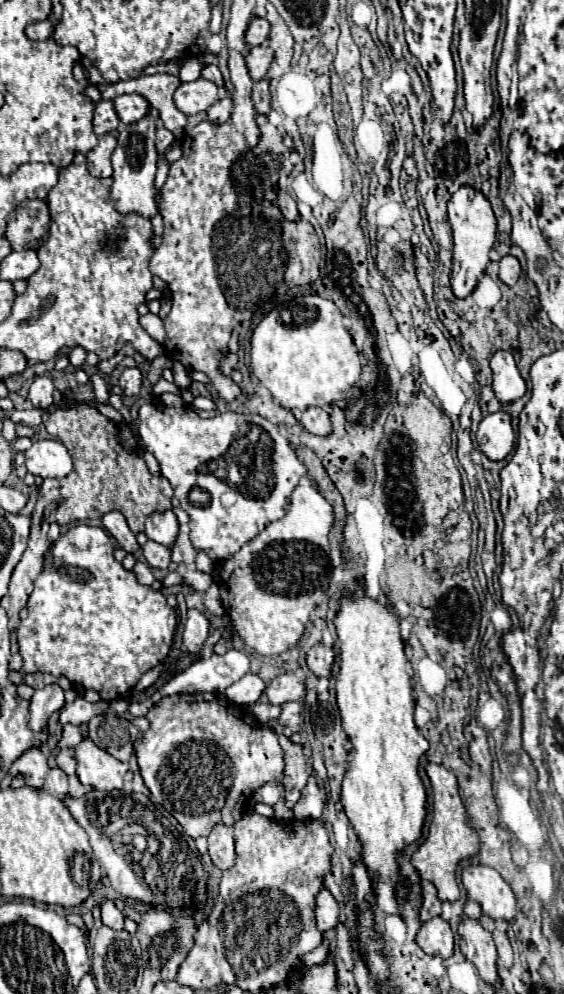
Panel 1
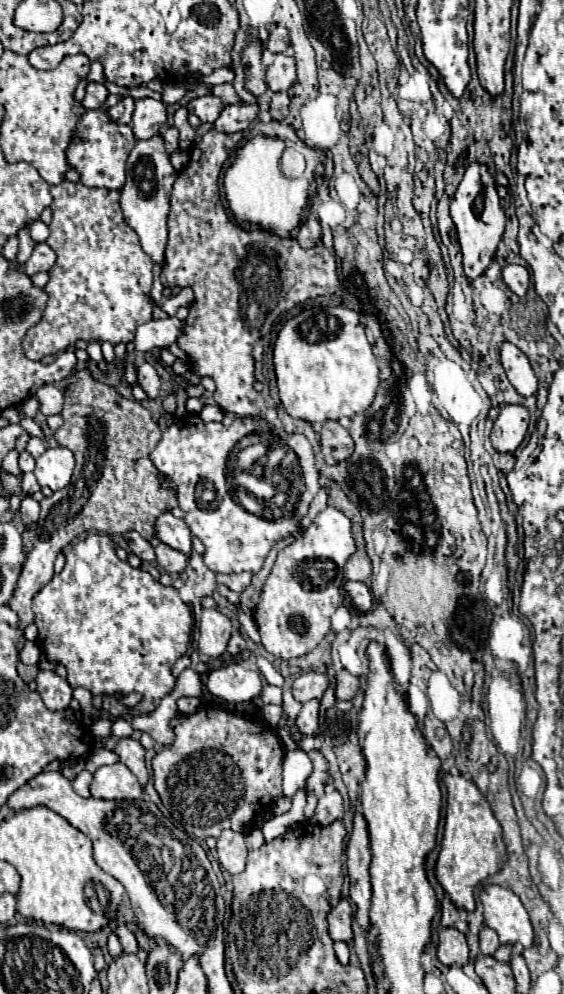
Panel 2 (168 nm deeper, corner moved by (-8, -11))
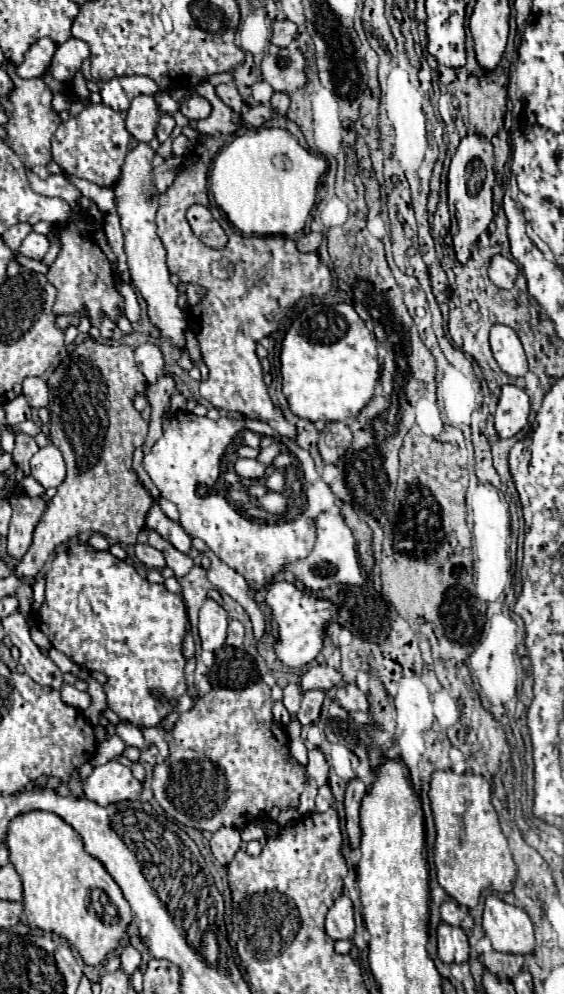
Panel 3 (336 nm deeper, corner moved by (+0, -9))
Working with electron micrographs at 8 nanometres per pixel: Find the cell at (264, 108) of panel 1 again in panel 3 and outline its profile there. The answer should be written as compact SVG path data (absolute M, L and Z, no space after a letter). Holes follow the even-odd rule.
M274 93L272 95L272 109L276 115L286 115L290 107L290 97L286 93Z

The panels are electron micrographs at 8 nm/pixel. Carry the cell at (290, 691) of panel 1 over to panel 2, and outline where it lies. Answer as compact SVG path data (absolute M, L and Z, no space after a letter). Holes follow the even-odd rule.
M304 673L300 677L294 679L292 683L292 695L296 701L300 703L306 703L310 699L322 699L326 687L330 685L328 681L328 675L322 675L322 673Z

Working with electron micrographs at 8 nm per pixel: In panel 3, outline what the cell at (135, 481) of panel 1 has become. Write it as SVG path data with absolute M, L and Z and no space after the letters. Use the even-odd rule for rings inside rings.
M92 337L84 339L74 347L70 355L66 355L54 373L48 379L50 389L50 441L62 451L64 461L68 465L66 481L58 487L56 497L50 499L42 521L36 525L32 547L26 557L18 563L16 575L24 579L24 585L16 591L20 599L20 613L30 613L32 605L32 581L44 569L50 555L70 539L80 533L102 533L114 543L134 545L136 535L142 531L146 523L146 513L152 507L152 495L140 483L136 471L132 469L132 453L140 447L148 435L148 423L134 409L132 399L146 391L146 377L134 361L134 349L126 343L100 343Z

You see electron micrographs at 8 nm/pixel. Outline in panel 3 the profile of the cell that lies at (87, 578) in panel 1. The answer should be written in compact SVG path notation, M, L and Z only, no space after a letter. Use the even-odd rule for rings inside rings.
M60 551L46 573L46 599L38 611L40 631L50 639L52 647L68 655L76 665L104 673L108 677L104 683L108 707L122 721L138 727L162 725L186 693L186 657L182 655L186 625L186 605L180 595L170 593L164 585L148 583L132 565L116 559L110 551L82 553L82 557L66 557L66 551Z

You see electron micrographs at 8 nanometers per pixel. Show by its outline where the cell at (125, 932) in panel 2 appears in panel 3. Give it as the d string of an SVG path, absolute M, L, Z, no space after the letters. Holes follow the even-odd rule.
M128 945L128 947L124 947L120 959L122 959L122 971L128 977L132 977L132 973L140 967L140 953L132 945Z

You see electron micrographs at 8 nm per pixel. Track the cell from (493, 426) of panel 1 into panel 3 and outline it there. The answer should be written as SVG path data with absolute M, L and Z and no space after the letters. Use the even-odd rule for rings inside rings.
M502 385L498 409L494 413L496 431L500 437L516 435L526 423L530 413L530 397L516 385Z

